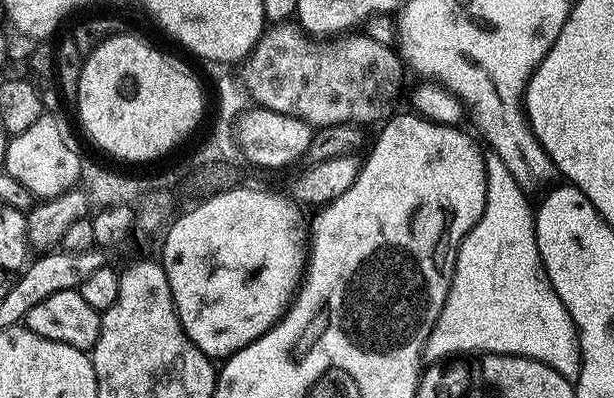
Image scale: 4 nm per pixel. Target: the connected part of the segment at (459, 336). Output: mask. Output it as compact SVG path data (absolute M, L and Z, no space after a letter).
M495 154L485 155L484 181L486 194L482 218L478 218L456 251L456 273L452 275L442 314L438 314L438 322L424 343L423 359L435 362L461 354L485 352L496 352L499 356L525 356L550 366L550 370L558 370L562 378L574 382L580 377L581 337L562 298L558 298L554 286L548 281L548 272L536 241L534 208L528 205L529 193L514 182L514 174L506 170L506 162Z

